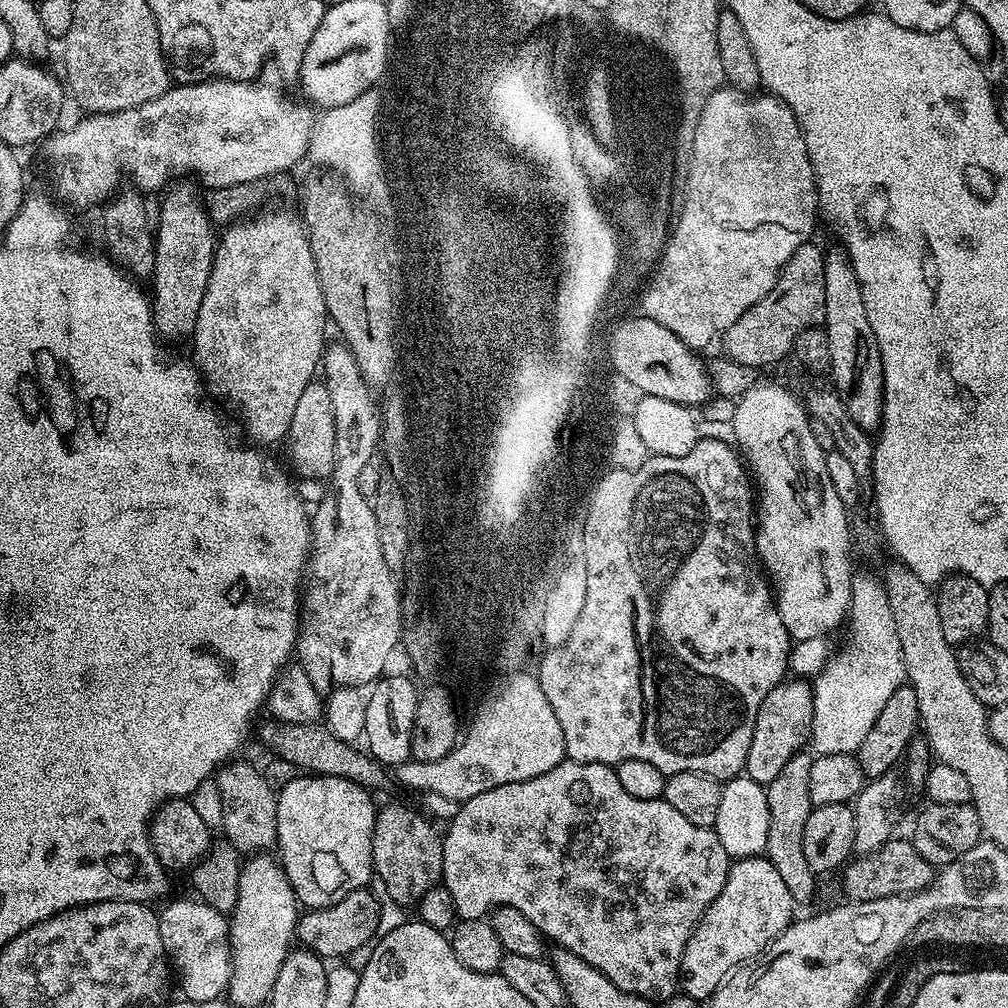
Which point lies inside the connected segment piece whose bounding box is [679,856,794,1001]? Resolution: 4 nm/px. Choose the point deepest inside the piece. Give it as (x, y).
(754, 909)

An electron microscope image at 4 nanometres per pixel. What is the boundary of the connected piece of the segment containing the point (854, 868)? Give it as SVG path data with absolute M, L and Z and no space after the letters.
M893 838L876 852L857 855L843 872L844 892L848 895L845 897L852 902L874 902L878 898L910 896L913 892L929 888L934 879L934 865L926 862L922 854L918 854L918 850L908 838Z

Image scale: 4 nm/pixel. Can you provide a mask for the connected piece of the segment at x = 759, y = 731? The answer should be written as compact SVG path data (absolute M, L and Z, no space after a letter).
M788 678L762 702L758 710L758 718L754 722L754 738L750 742L750 754L746 765L746 775L754 782L767 786L778 778L782 766L794 758L794 754L805 747L804 739L809 739L813 731L813 714L817 712L816 703L812 700L812 684L804 678Z

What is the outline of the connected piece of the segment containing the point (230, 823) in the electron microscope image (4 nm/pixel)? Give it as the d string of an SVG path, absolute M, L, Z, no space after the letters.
M229 762L215 773L224 803L223 835L241 854L264 854L276 843L276 797L264 776L252 764Z

